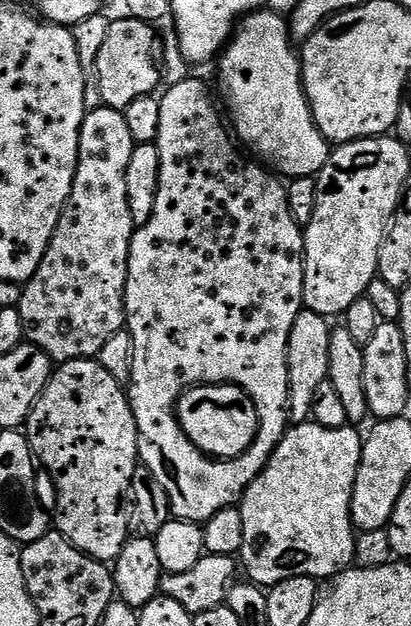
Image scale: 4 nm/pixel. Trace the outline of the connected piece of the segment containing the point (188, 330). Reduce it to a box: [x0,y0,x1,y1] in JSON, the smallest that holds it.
[125,76,305,524]

